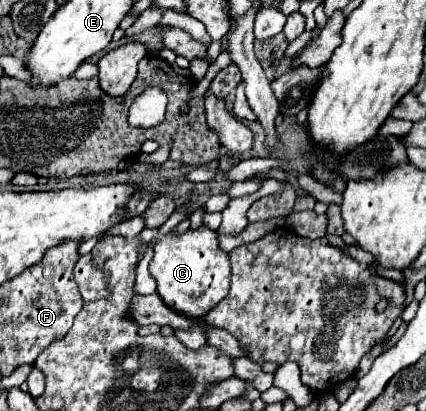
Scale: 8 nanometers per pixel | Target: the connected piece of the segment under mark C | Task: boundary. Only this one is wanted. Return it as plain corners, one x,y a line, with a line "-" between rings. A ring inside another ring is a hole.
208,226
186,230
184,234
164,234
156,246
150,262
150,274
158,282
160,298
178,312
202,318
214,308
230,290
230,258
220,250
218,232

